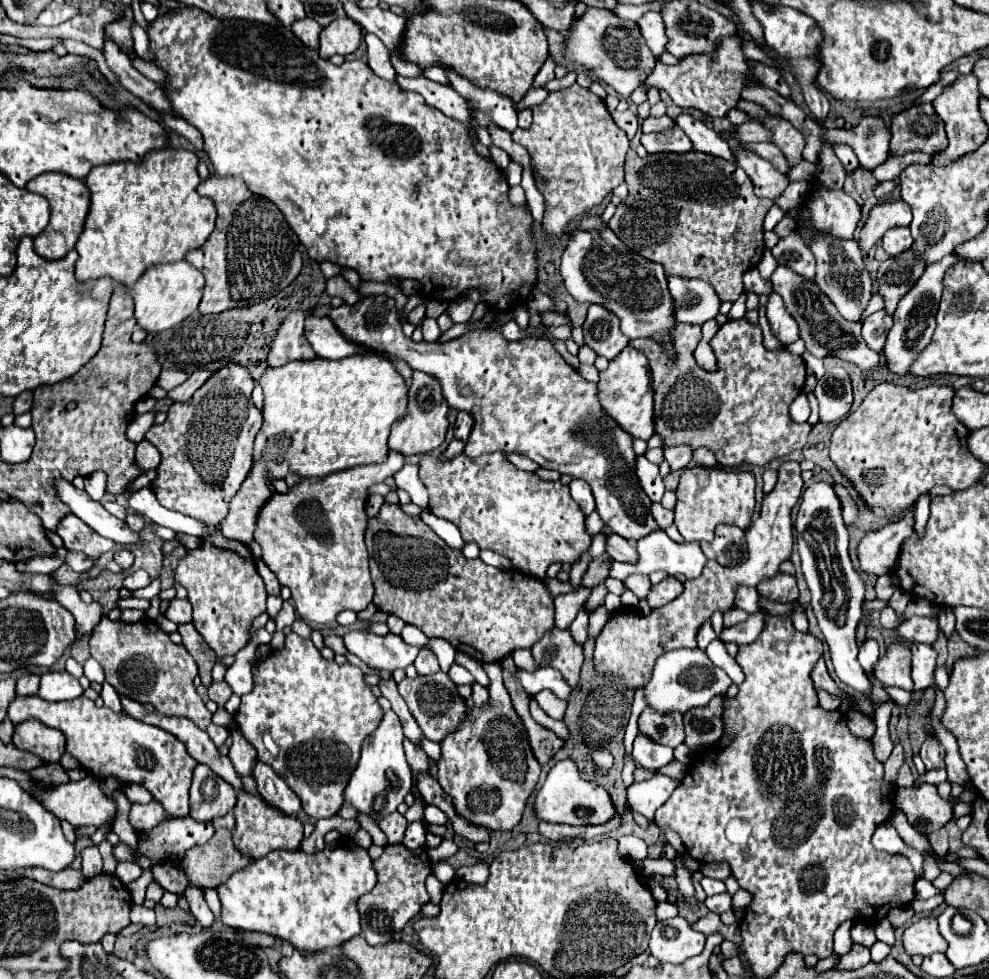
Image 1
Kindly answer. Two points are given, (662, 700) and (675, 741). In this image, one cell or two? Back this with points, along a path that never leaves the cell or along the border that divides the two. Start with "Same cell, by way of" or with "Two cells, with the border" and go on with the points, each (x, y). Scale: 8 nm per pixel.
Two cells, with the border (645, 705), (647, 707), (650, 707), (652, 710), (658, 711), (660, 714), (672, 713), (675, 711), (681, 712), (683, 714)

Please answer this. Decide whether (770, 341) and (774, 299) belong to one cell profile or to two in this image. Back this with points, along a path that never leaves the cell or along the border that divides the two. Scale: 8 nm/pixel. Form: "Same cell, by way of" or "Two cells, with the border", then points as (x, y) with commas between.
Two cells, with the border (766, 306), (767, 319), (771, 324), (771, 331), (773, 331), (773, 335), (775, 335), (775, 337), (779, 339), (783, 346)

